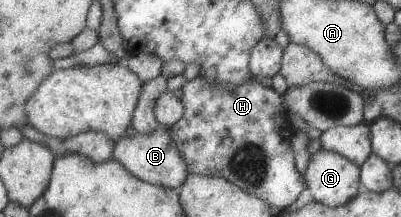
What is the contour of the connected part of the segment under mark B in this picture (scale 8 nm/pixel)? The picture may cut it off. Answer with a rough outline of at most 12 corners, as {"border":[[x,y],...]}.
{"border":[[159,124],[115,143],[113,159],[146,183],[180,189],[187,163]]}

